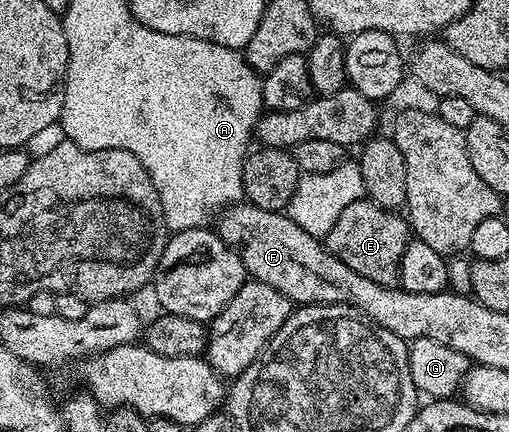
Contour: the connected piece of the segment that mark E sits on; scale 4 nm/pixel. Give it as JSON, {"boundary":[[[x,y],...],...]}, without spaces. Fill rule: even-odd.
{"boundary":[[[360,200],[349,204],[349,208],[345,208],[345,212],[341,212],[341,216],[337,216],[337,224],[333,224],[333,228],[329,228],[325,245],[327,251],[333,256],[337,256],[345,264],[349,264],[349,268],[353,268],[353,272],[361,272],[361,276],[382,286],[395,286],[399,281],[401,256],[405,252],[408,241],[409,223],[402,213],[381,208],[376,202],[370,200]]]}

